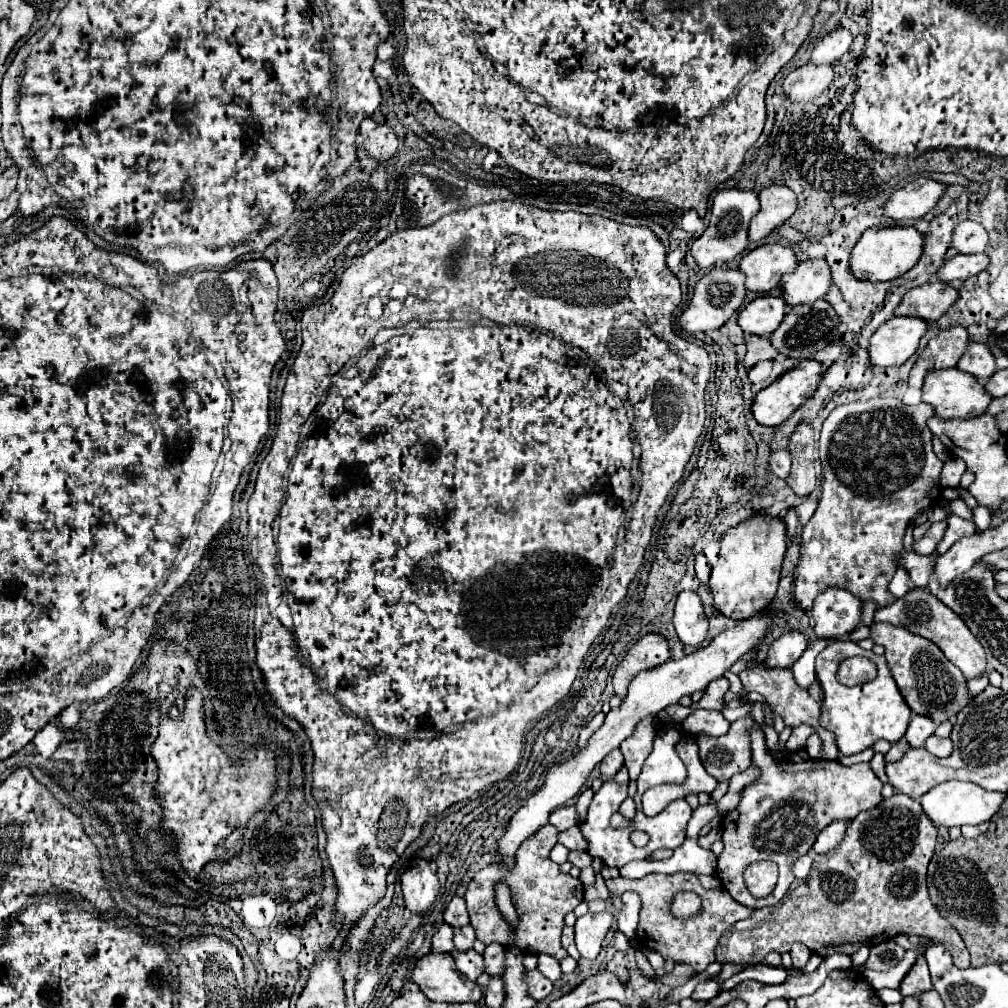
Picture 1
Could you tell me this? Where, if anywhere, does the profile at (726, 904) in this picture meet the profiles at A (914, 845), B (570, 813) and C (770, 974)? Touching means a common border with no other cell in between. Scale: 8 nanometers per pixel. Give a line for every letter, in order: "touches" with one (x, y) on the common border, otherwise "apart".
A: touches (726, 930)
B: apart
C: apart

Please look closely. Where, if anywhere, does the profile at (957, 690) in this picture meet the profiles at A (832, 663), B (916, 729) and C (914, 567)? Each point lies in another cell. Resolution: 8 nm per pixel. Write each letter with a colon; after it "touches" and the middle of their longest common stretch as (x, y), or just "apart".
A: touches (896, 684)
B: touches (926, 717)
C: apart

